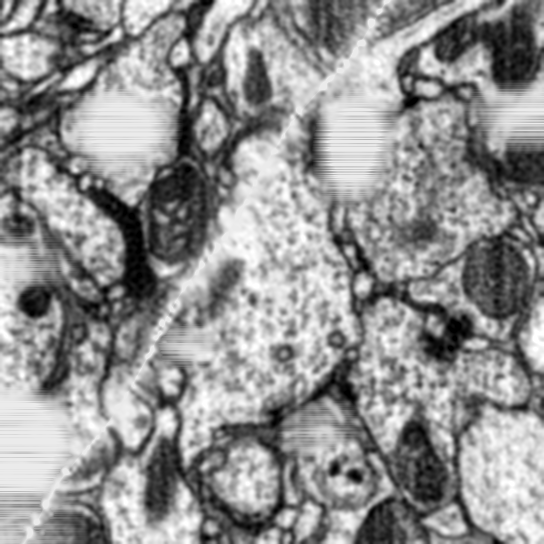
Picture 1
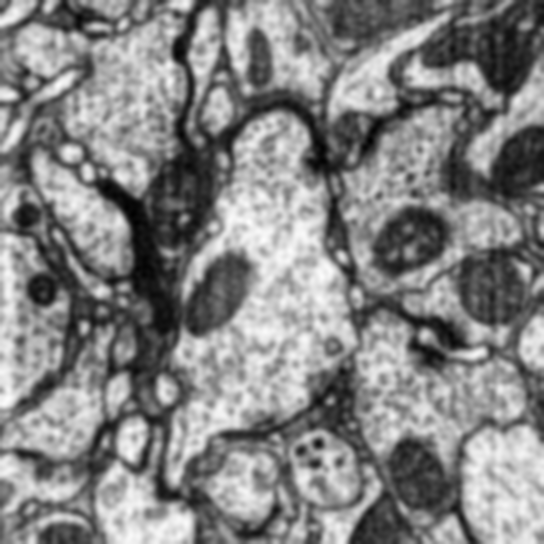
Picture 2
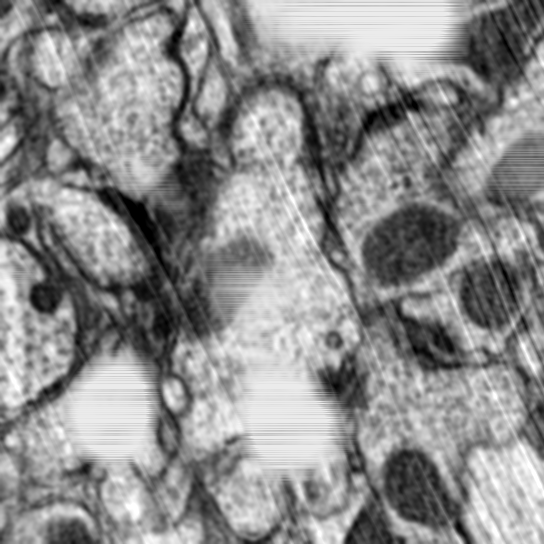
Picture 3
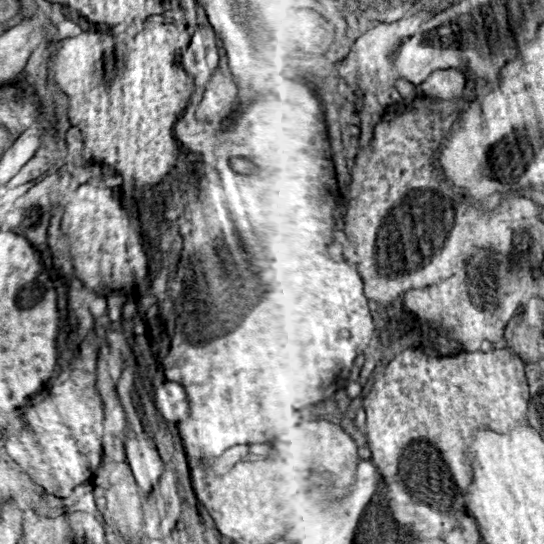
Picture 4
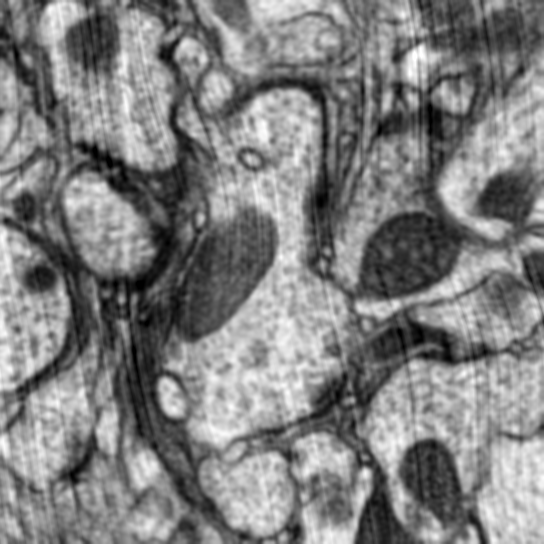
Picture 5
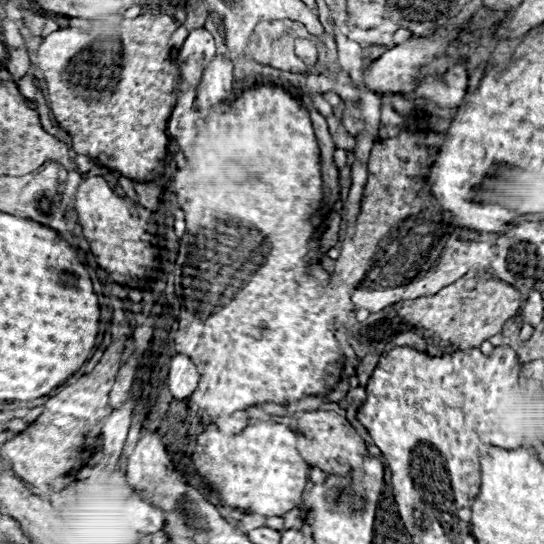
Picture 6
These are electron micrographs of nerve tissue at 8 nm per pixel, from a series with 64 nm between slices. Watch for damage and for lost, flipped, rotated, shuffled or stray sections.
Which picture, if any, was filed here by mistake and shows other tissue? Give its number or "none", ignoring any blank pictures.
none

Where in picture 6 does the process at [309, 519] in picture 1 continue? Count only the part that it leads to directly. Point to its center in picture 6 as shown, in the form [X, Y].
[292, 540]

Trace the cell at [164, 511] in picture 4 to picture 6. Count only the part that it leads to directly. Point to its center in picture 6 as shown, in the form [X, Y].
[137, 522]

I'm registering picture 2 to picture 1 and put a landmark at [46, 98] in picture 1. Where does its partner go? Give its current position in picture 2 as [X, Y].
[52, 90]

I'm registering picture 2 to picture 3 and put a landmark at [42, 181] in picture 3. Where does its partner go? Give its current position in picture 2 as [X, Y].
[53, 174]

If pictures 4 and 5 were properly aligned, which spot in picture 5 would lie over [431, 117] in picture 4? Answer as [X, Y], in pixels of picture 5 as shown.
[433, 136]

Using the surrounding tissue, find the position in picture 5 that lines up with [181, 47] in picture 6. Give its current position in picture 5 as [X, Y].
[170, 50]

